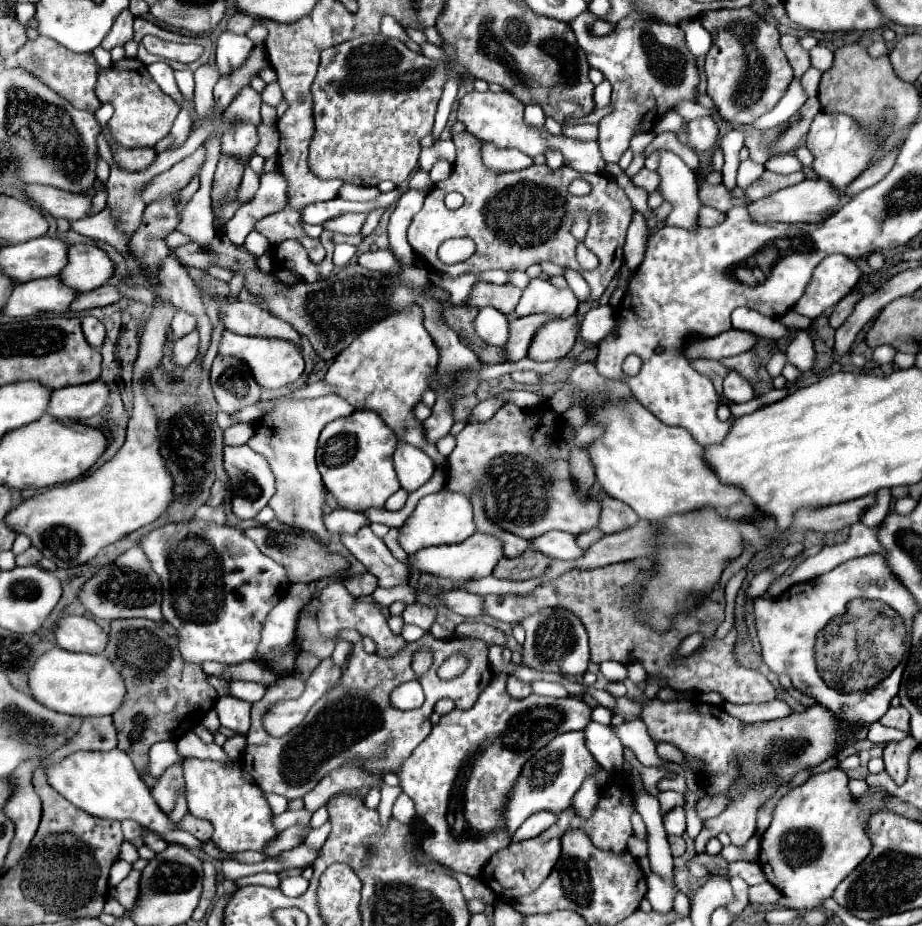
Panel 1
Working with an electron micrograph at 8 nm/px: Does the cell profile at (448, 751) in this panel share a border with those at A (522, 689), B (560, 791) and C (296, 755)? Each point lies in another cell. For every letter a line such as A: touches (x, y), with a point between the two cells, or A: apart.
A: touches (510, 695)
B: touches (522, 767)
C: touches (414, 749)

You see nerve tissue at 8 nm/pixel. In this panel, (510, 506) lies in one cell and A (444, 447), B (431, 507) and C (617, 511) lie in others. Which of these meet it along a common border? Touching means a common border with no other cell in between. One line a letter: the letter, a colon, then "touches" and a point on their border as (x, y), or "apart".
A: touches (453, 448)
B: touches (457, 493)
C: touches (599, 508)

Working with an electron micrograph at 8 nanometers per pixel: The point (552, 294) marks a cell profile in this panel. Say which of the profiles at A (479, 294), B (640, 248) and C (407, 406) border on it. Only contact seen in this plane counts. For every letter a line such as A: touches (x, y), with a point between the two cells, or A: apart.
A: touches (517, 302)
B: apart
C: apart

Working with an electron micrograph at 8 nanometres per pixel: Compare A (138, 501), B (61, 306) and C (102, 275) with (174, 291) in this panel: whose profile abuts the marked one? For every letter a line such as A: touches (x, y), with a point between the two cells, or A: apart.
A: touches (171, 303)
B: apart
C: apart

